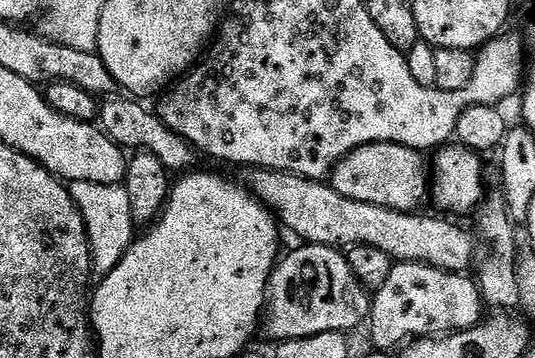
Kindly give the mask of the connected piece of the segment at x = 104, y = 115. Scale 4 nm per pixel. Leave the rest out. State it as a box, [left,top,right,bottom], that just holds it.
[99,96,199,172]

